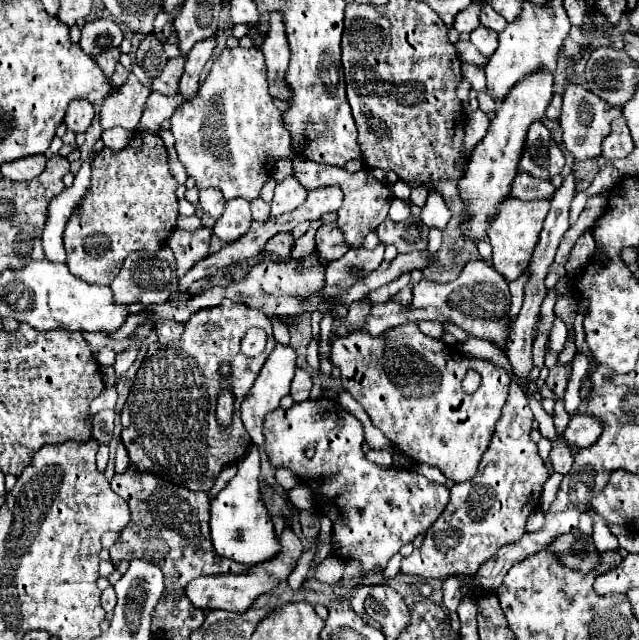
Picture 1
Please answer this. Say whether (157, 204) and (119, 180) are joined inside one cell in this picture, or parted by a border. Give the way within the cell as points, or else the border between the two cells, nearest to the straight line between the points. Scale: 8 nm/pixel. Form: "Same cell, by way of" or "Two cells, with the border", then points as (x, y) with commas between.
Same cell, by way of (136, 192)

